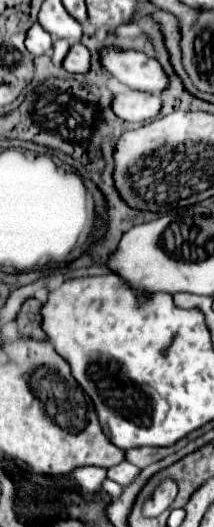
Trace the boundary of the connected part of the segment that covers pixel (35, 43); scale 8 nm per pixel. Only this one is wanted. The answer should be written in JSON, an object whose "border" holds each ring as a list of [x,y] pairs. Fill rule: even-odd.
{"border":[[[34,24],[34,26],[28,30],[26,48],[30,50],[32,56],[42,56],[46,50],[52,48],[52,38],[50,38],[48,32],[42,30],[40,24]]]}

